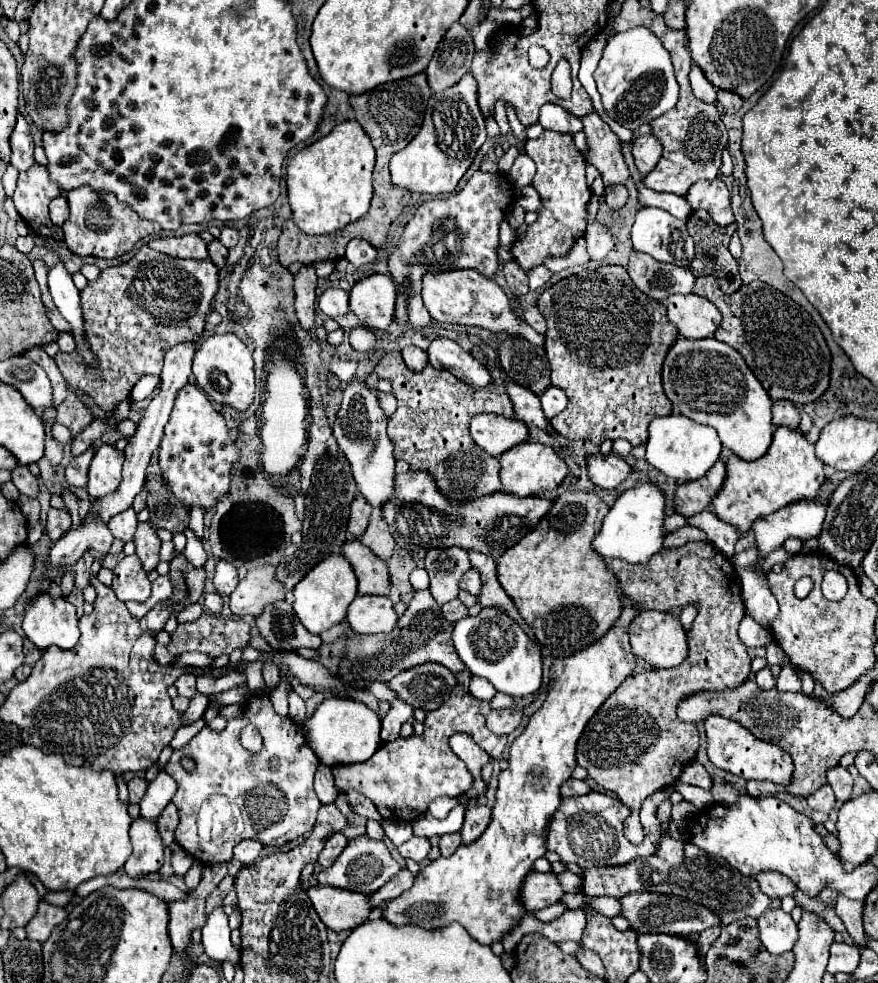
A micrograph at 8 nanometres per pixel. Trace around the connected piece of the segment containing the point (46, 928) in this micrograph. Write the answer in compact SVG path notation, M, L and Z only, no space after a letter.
M40 901L36 917L26 925L28 939L44 943L50 937L52 929L66 919L66 915L68 915L68 911L64 907L56 907L56 905L50 905L46 901Z

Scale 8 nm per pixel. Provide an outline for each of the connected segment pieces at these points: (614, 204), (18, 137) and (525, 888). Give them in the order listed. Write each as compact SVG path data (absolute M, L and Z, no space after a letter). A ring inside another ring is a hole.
M614 185L606 189L606 203L612 211L620 211L628 201L628 189L624 185Z
M20 113L10 137L10 145L12 145L12 167L16 167L18 171L30 169L34 165L34 141L30 137L28 123Z
M532 871L520 889L520 903L528 911L538 911L544 909L552 903L556 903L562 897L562 887L558 885L558 879L554 873L536 873Z

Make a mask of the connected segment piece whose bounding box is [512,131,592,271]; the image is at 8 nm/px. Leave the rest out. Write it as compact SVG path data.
M544 131L538 139L526 143L526 155L536 163L538 171L534 177L534 187L540 193L542 207L538 211L536 223L528 225L522 235L512 243L512 255L516 263L530 271L544 263L546 257L564 257L574 247L574 243L584 237L586 229L586 205L592 197L592 191L586 183L586 161L584 155L576 149L572 135L562 135L554 131Z

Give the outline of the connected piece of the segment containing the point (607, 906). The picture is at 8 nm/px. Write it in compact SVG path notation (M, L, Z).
M596 897L594 901L590 901L592 909L596 909L598 913L606 915L606 917L618 917L620 915L620 901L612 899L612 897Z

